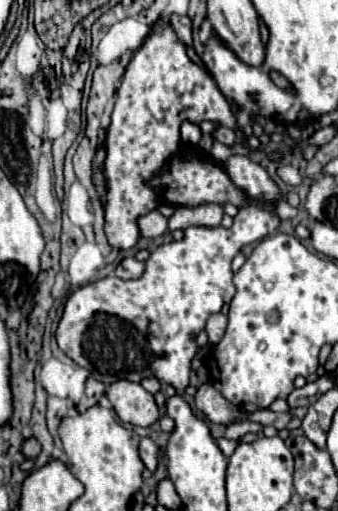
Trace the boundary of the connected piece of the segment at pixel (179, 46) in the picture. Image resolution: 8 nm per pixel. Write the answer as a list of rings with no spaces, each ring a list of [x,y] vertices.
[[[165,21],[163,33],[147,37],[143,47],[131,57],[117,89],[117,101],[107,129],[105,233],[111,247],[131,249],[137,243],[137,217],[157,207],[157,191],[147,181],[179,151],[179,127],[185,119],[191,123],[215,121],[235,131],[237,139],[232,147],[214,143],[210,154],[217,161],[225,162],[231,155],[249,155],[247,135],[239,131],[229,101],[217,89],[211,75],[189,59],[185,45]]]

